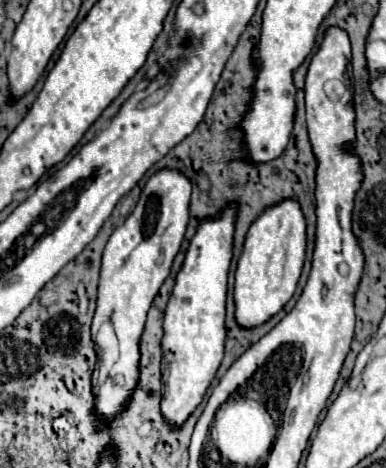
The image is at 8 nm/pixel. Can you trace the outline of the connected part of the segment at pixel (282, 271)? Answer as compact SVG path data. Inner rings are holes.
M282 202L278 206L270 206L248 230L242 256L236 268L236 286L234 286L234 300L236 300L236 320L244 328L254 328L270 320L276 312L284 308L284 304L292 298L296 290L296 282L302 272L302 256L306 254L306 222L298 202Z

